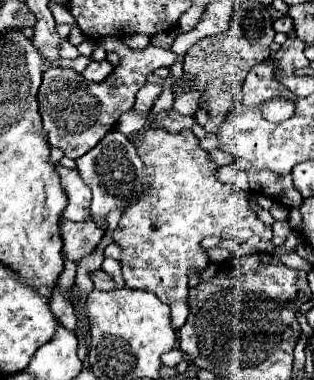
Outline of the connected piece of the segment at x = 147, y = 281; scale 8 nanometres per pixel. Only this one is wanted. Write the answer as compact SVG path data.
M148 129L144 133L144 141L138 145L138 155L142 157L146 167L142 195L136 203L126 207L118 227L112 233L112 239L122 249L120 265L126 287L152 291L162 303L170 307L170 325L178 331L188 317L188 271L206 269L210 263L206 251L200 247L200 241L212 235L218 235L222 239L250 239L256 235L268 241L272 237L272 229L256 217L246 191L240 191L234 185L220 183L216 179L218 165L208 159L208 153L198 145L192 129L182 129L178 133L170 133L166 129Z

